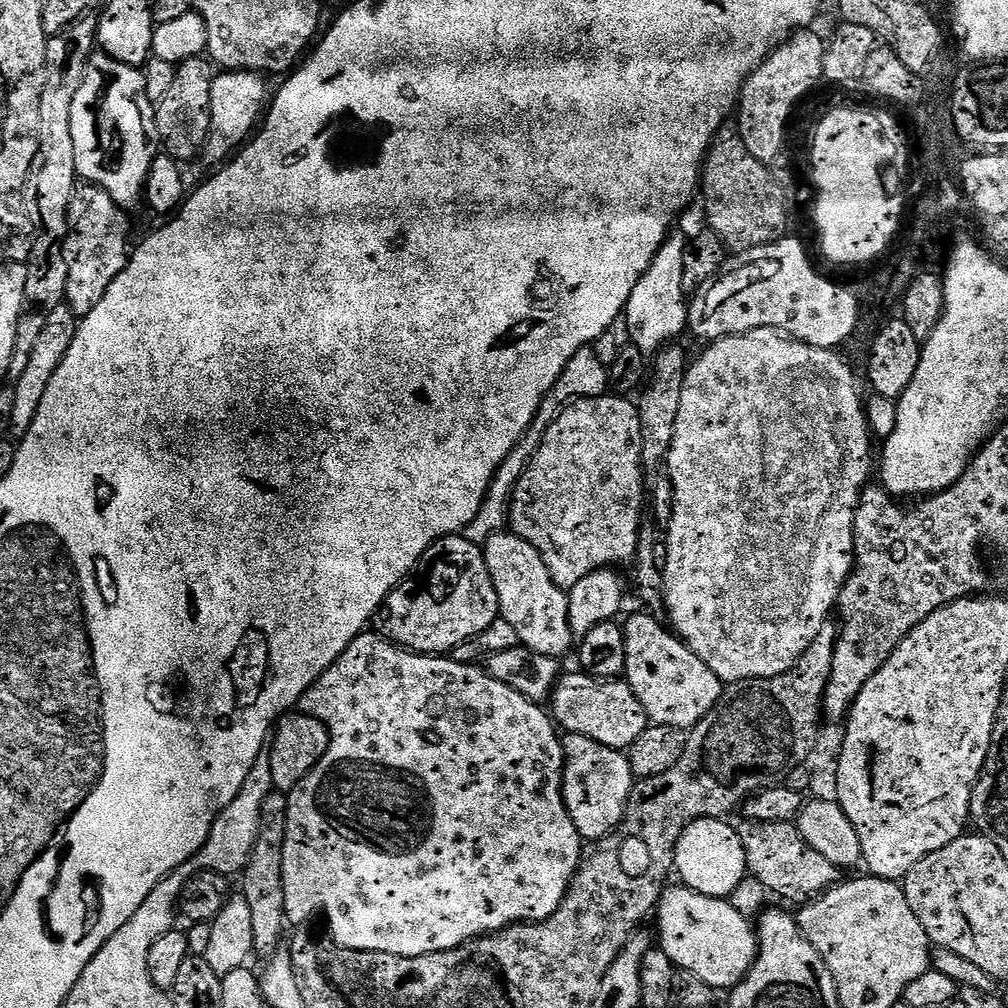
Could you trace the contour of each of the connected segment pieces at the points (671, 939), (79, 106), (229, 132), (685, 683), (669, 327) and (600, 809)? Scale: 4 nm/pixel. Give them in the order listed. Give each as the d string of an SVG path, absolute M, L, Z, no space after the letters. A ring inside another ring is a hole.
M673 886L665 887L664 893L660 895L660 903L658 905L658 916L660 912L660 940L658 936L658 946L663 950L663 952L670 954L670 958L676 963L677 969L689 972L690 974L698 974L698 978L702 978L702 982L706 982L711 986L711 988L715 988L717 990L723 990L723 988L725 988L725 990L731 990L735 988L736 983L744 979L744 975L750 971L753 962L756 961L756 954L758 951L758 932L754 927L753 921L747 916L738 914L738 910L734 910L734 906L727 899L719 896L698 894L694 890L690 890L683 886L675 886L676 888L672 887Z
M103 54L93 55L84 71L82 86L74 94L74 106L70 106L70 135L74 138L74 166L81 181L97 184L119 208L131 210L145 199L145 184L151 172L152 161L158 155L156 139L156 109L146 94L143 71L131 68Z
M224 70L213 75L210 86L210 134L202 153L202 160L206 163L223 165L253 135L254 129L261 123L270 96L270 92L264 89L264 80L263 75L255 72Z
M651 614L643 615L632 616L622 624L626 638L626 666L623 679L627 680L638 700L642 702L652 724L691 730L698 722L702 722L702 718L706 718L706 714L714 710L714 706L724 694L726 685L718 678L718 674L714 674L714 670L710 670L710 666L706 666L706 662L702 662L702 658L698 658L698 654L691 652L688 645L669 631L657 617Z
M679 230L669 232L660 249L650 262L646 274L638 278L624 309L623 319L628 321L630 343L642 350L645 358L655 357L662 348L667 348L688 328L689 297L682 286L682 266L686 266L686 250L689 237Z
M567 733L564 746L564 801L581 841L595 842L615 832L624 820L634 777L627 755L582 734Z

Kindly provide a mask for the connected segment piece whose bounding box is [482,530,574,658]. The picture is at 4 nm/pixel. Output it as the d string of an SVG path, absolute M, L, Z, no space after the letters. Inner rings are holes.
M511 530L496 532L482 547L486 570L490 570L490 582L494 582L498 594L499 619L514 626L523 647L538 654L564 658L568 647L574 644L568 617L568 592L550 578L542 554Z

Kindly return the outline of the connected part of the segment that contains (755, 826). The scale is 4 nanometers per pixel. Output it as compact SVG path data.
M749 820L741 825L738 831L746 850L749 873L758 878L773 897L785 896L788 900L807 902L841 883L841 869L835 868L828 859L822 858L822 854L818 854L818 850L814 850L814 846L807 844L795 823Z

